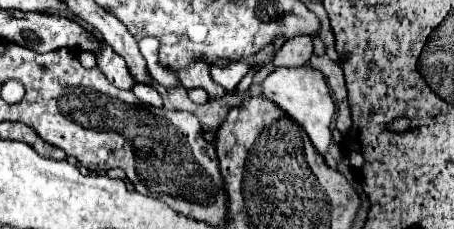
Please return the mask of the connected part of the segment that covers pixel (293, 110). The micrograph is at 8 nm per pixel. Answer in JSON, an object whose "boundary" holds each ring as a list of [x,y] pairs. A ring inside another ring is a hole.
{"boundary":[[[305,65],[305,67],[295,67],[295,69],[287,69],[287,67],[279,67],[273,73],[269,73],[265,77],[265,81],[261,83],[261,95],[265,99],[269,99],[271,103],[279,105],[279,109],[283,109],[289,117],[293,117],[309,135],[309,139],[313,141],[315,149],[325,155],[329,149],[329,141],[331,141],[331,119],[335,115],[335,103],[331,99],[331,93],[327,89],[327,83],[321,75],[321,71],[315,71],[313,67]]]}

